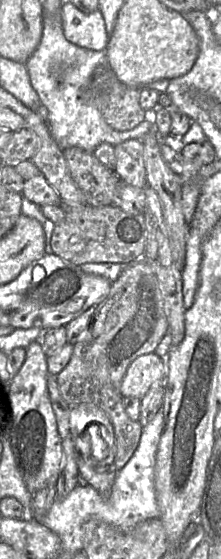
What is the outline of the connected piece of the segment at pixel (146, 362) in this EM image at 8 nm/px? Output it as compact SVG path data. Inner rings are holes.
M153 352L139 356L128 366L121 395L141 400L155 382L165 382L165 362Z

